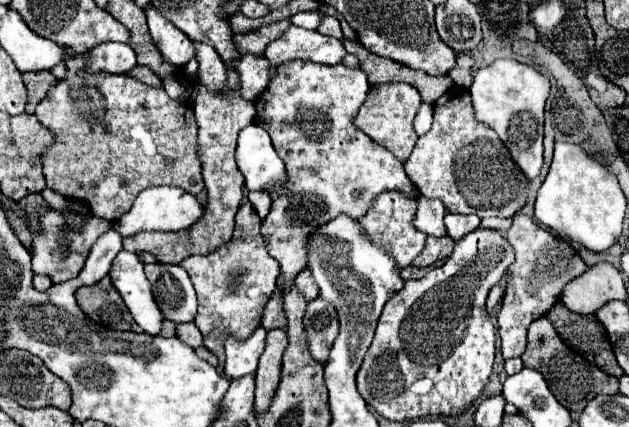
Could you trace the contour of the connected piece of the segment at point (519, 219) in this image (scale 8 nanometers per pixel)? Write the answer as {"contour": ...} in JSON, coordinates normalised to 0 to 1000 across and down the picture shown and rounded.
{"contour":[[[817,504],[817,522],[804,546],[804,560],[814,574],[820,607],[808,625],[808,667],[792,733],[792,785],[798,836],[811,841],[833,827],[839,761],[868,738],[887,705],[893,667],[928,639],[935,625],[900,564],[884,560],[836,504]]]}

